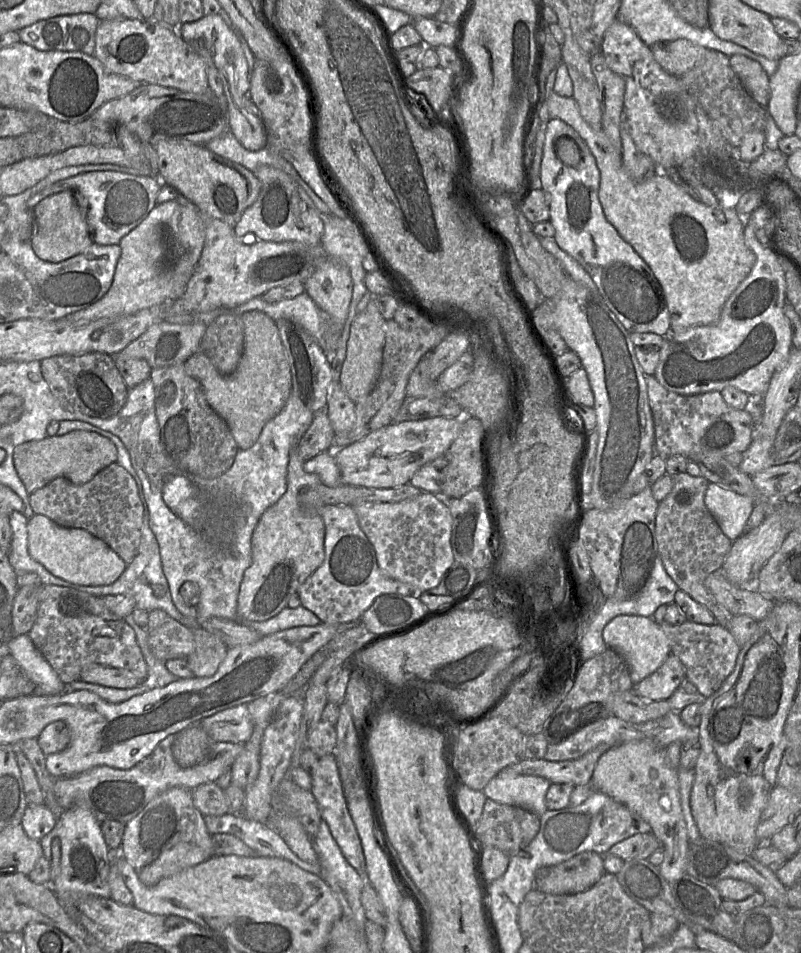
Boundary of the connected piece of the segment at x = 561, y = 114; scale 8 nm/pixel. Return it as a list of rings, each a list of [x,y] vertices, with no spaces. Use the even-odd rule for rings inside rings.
[[[553,92],[547,96],[546,104],[550,117],[559,118],[571,126],[593,154],[600,172],[598,196],[605,217],[650,267],[659,282],[670,313],[670,331],[681,333],[694,326],[716,323],[724,304],[755,263],[755,255],[745,244],[743,237],[744,218],[727,201],[708,206],[695,200],[661,172],[644,182],[635,182],[623,166],[622,153],[617,152],[602,130],[593,129],[583,119],[573,97],[560,96]]]

